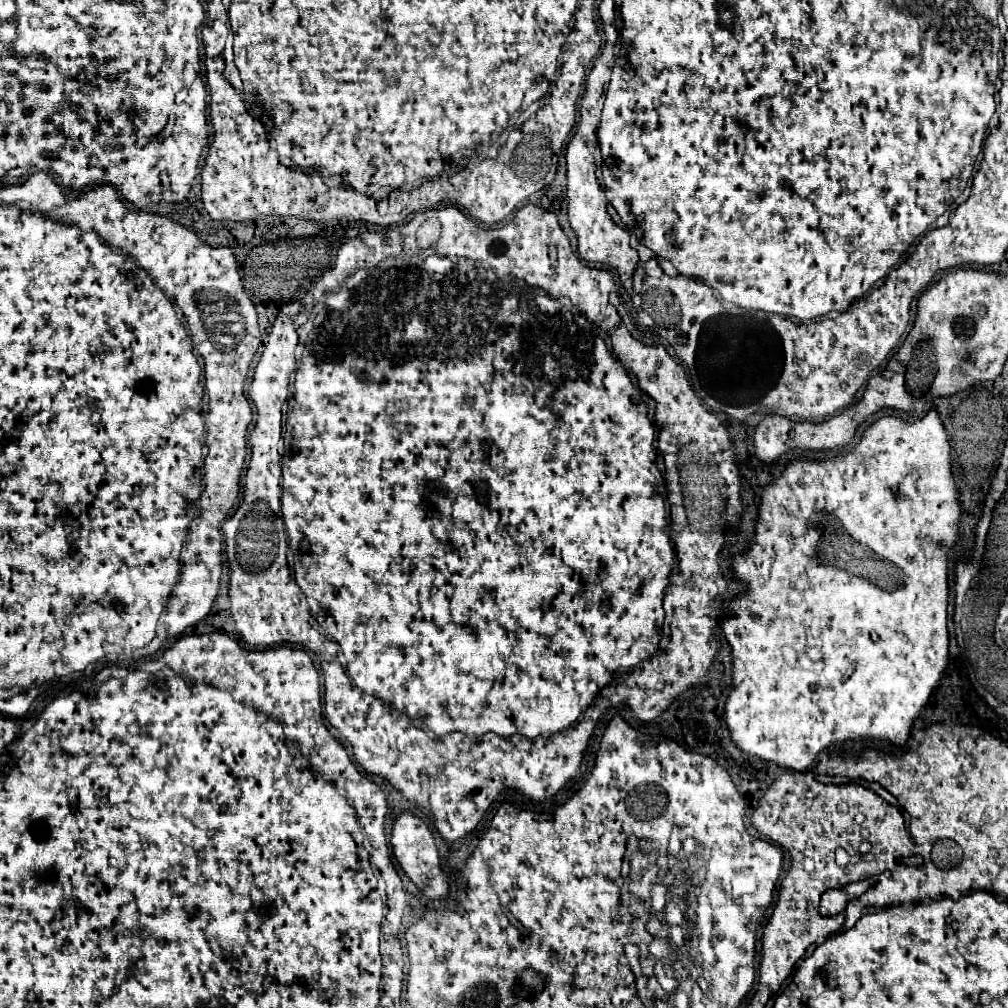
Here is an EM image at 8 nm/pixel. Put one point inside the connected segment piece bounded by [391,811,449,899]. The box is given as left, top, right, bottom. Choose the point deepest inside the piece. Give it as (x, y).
(413, 846)

